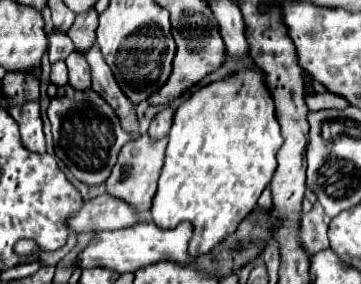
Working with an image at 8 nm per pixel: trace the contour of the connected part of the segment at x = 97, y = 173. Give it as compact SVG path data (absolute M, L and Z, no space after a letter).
M71 84L59 86L57 96L51 98L47 116L51 120L55 154L67 164L77 180L93 186L109 178L121 146L127 144L131 136L129 132L125 132L117 112L113 112L109 102L101 100L101 96L97 96L97 92L93 92L91 88L85 90L87 92L77 92Z

